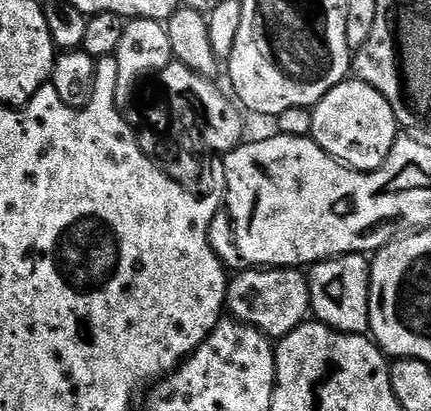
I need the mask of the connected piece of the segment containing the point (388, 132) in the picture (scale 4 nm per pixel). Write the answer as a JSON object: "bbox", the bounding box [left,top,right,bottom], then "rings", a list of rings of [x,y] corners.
{"bbox":[309,81,400,171],"rings":[[[347,81],[336,85],[315,103],[310,115],[309,134],[333,159],[354,171],[375,171],[384,165],[392,145],[400,138],[398,119],[392,105],[372,85]]]}

